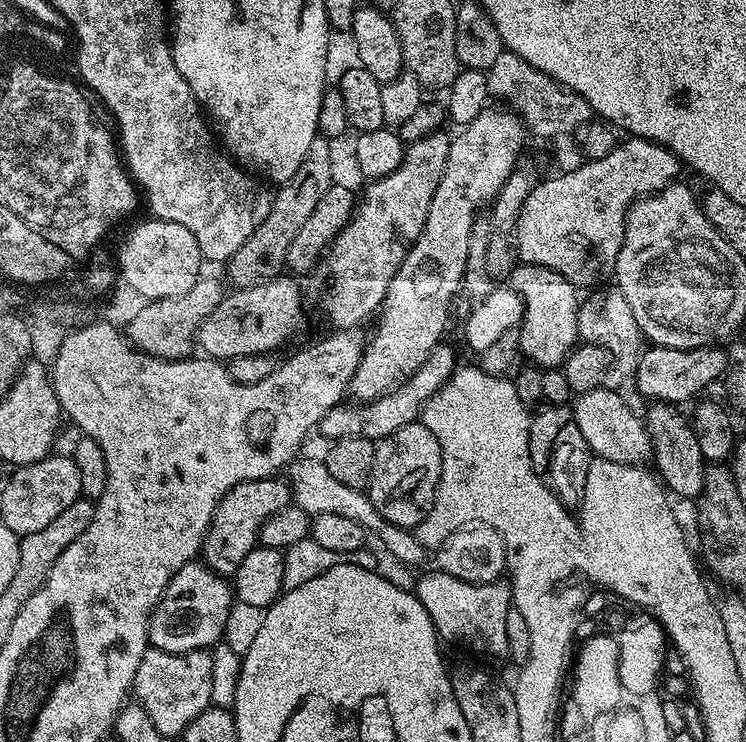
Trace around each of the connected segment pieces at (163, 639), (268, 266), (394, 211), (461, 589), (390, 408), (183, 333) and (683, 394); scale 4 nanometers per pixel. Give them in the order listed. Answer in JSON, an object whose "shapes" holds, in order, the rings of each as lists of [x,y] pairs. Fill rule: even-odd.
{"shapes":[[[[203,562],[182,566],[166,586],[148,623],[148,643],[167,652],[208,650],[221,643],[234,605],[234,588],[225,577],[211,572]]],[[[318,134],[314,142],[310,142],[310,150],[306,150],[298,170],[294,170],[294,175],[275,189],[270,214],[266,214],[266,218],[258,222],[258,230],[254,230],[254,234],[250,234],[250,238],[246,238],[246,242],[242,242],[242,246],[238,246],[238,250],[234,250],[234,254],[226,262],[229,280],[227,283],[232,283],[233,289],[250,288],[264,280],[272,280],[285,271],[286,250],[290,250],[294,234],[302,230],[314,206],[322,202],[322,194],[326,194],[326,190],[333,186],[332,144],[329,137]]],[[[437,130],[409,143],[398,170],[365,183],[364,197],[359,197],[352,219],[307,273],[303,295],[332,323],[333,329],[361,327],[363,320],[383,304],[398,266],[402,266],[418,234],[422,234],[422,226],[426,226],[430,198],[438,190],[446,166],[449,139],[449,133]]],[[[439,570],[422,575],[415,581],[417,600],[430,614],[435,633],[443,640],[462,642],[478,654],[505,657],[509,638],[506,637],[506,618],[512,611],[512,587],[509,581],[499,579],[492,583],[464,582]]],[[[442,344],[428,355],[426,362],[414,375],[409,376],[387,395],[380,396],[366,405],[356,404],[354,408],[344,408],[345,406],[331,408],[320,420],[318,432],[329,436],[329,441],[332,442],[341,440],[344,436],[364,436],[370,441],[378,442],[388,437],[394,430],[413,423],[419,417],[424,403],[448,381],[455,370],[454,354],[447,345]]],[[[201,278],[197,280],[194,287],[186,290],[186,294],[182,294],[178,298],[147,301],[143,305],[141,313],[134,318],[131,324],[131,343],[139,346],[144,352],[163,360],[182,360],[191,357],[202,322],[225,298],[226,288],[223,283],[221,284],[216,280]],[[144,328],[148,331],[148,336],[144,333]]],[[[648,346],[639,354],[634,382],[648,402],[684,406],[687,400],[695,401],[703,388],[708,388],[716,379],[723,377],[730,367],[725,349],[720,346],[707,348],[662,348]]]]}

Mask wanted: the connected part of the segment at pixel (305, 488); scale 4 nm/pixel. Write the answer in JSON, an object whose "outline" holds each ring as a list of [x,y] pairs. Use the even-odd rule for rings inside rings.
{"outline":[[[297,459],[286,472],[286,479],[292,489],[292,500],[303,512],[313,518],[322,514],[339,514],[341,518],[351,518],[352,521],[358,522],[365,531],[375,532],[384,546],[399,561],[406,563],[411,568],[418,567],[417,565],[426,556],[426,550],[418,542],[411,529],[398,527],[397,524],[382,518],[377,508],[370,502],[367,493],[363,489],[345,486],[343,482],[338,482],[338,478],[334,478],[334,474],[330,474],[327,463],[323,459],[304,459]]]}

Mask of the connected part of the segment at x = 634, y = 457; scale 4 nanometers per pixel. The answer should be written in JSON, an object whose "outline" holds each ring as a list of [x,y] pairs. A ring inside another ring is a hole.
{"outline":[[[595,388],[579,393],[574,400],[574,415],[582,438],[586,438],[588,451],[593,457],[619,464],[645,463],[652,455],[652,443],[648,437],[648,425],[636,417],[636,412],[619,396],[615,388]]]}

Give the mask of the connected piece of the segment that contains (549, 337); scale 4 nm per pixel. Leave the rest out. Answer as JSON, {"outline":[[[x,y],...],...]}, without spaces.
{"outline":[[[517,263],[510,279],[511,287],[524,300],[524,319],[521,330],[520,352],[528,355],[533,365],[555,368],[563,365],[579,337],[579,310],[581,297],[576,285],[571,284],[562,274],[537,264]]]}

